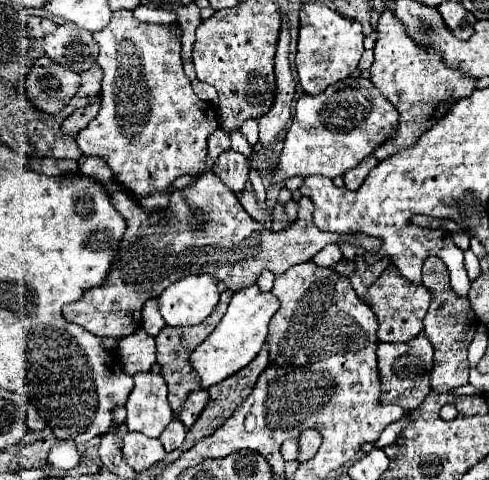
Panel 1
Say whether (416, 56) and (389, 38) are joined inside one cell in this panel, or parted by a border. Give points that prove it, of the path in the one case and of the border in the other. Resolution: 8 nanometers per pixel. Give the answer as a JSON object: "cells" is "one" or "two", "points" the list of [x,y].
{"cells":"one","points":[[404,45]]}

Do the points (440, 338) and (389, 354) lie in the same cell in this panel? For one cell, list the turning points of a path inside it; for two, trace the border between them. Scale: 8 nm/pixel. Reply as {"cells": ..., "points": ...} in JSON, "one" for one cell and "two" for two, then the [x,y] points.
{"cells":"two","points":[[422,334],[425,334],[425,337],[429,338],[429,341],[431,342],[431,345],[434,349],[433,366],[431,372],[429,373],[431,391]]}

